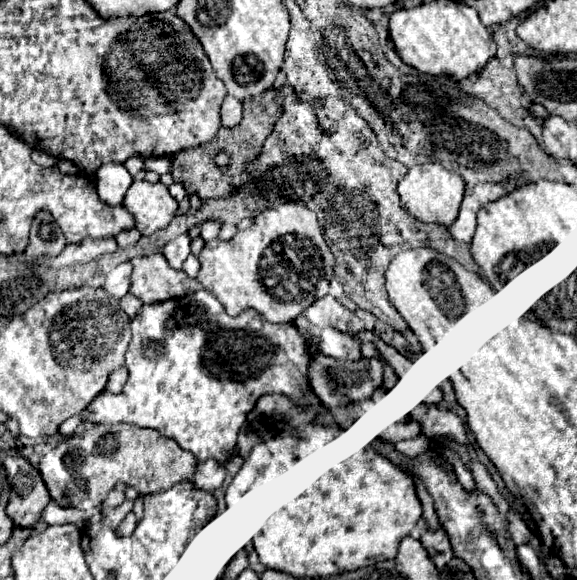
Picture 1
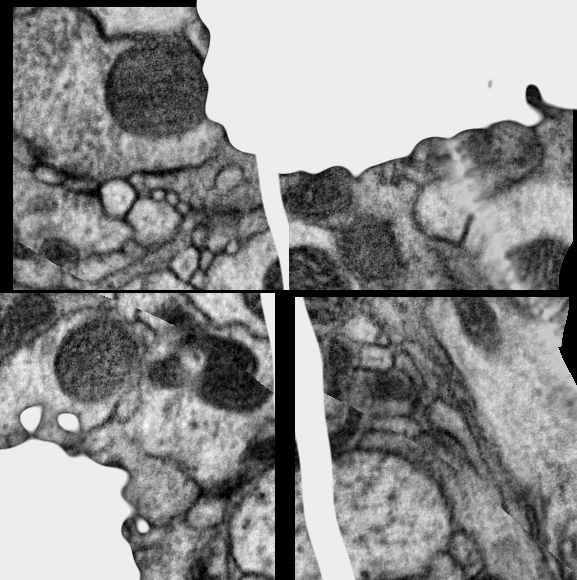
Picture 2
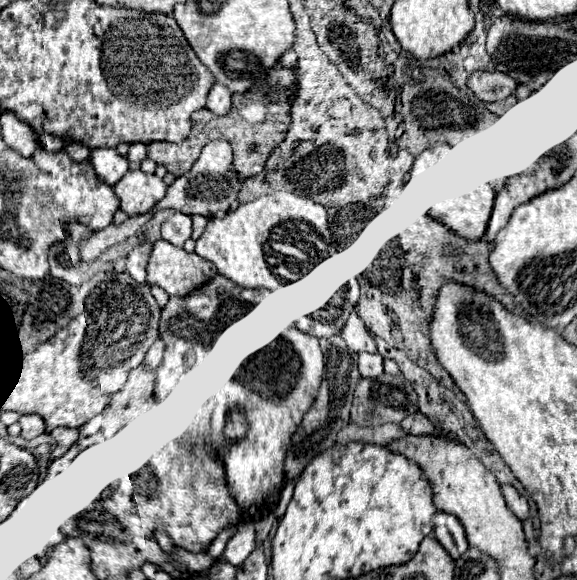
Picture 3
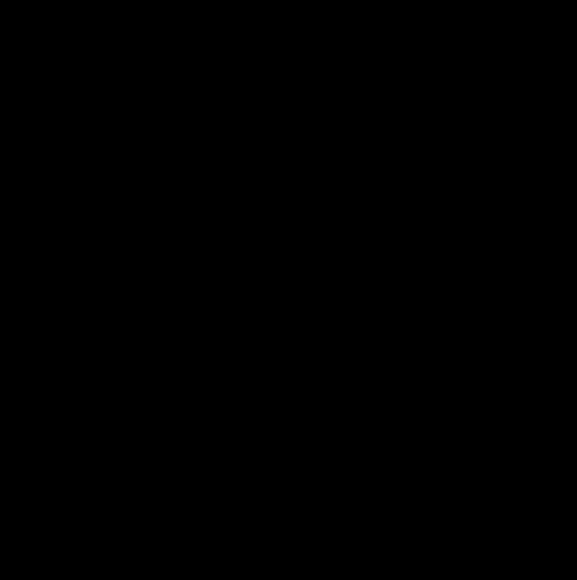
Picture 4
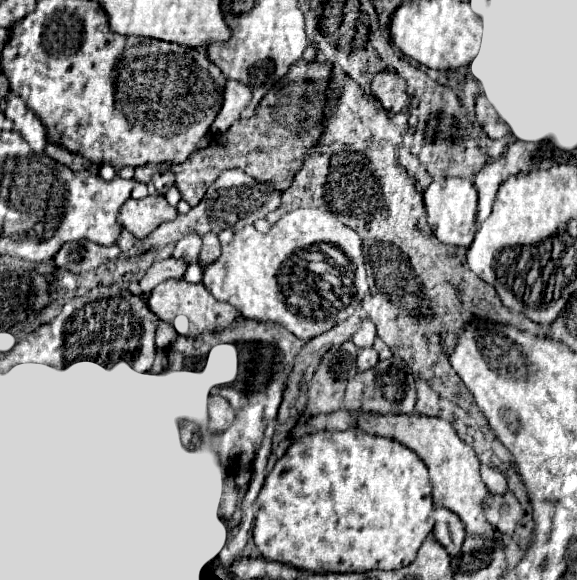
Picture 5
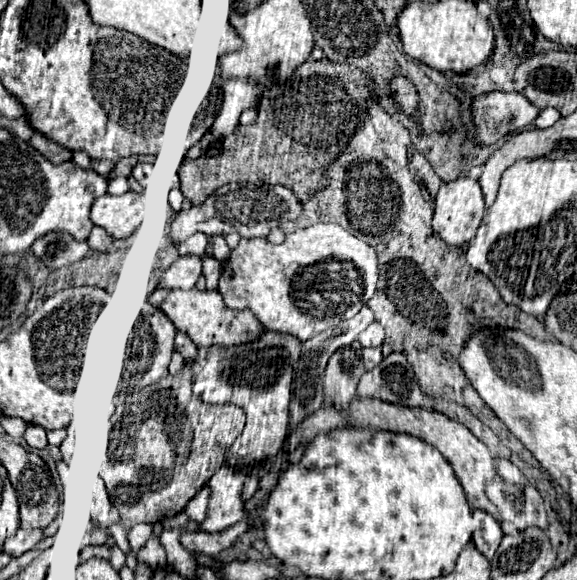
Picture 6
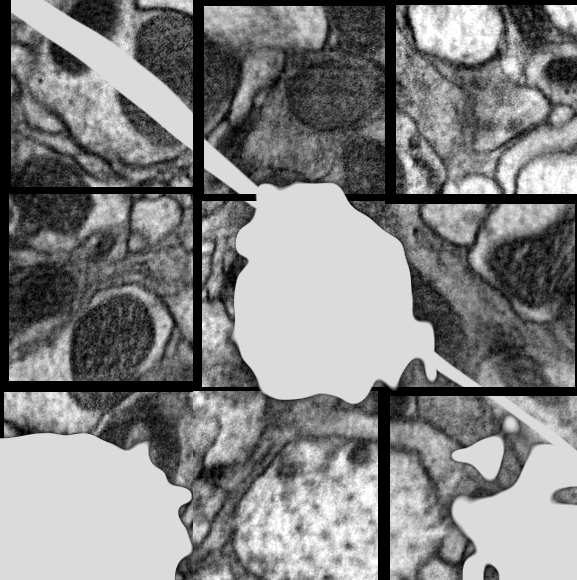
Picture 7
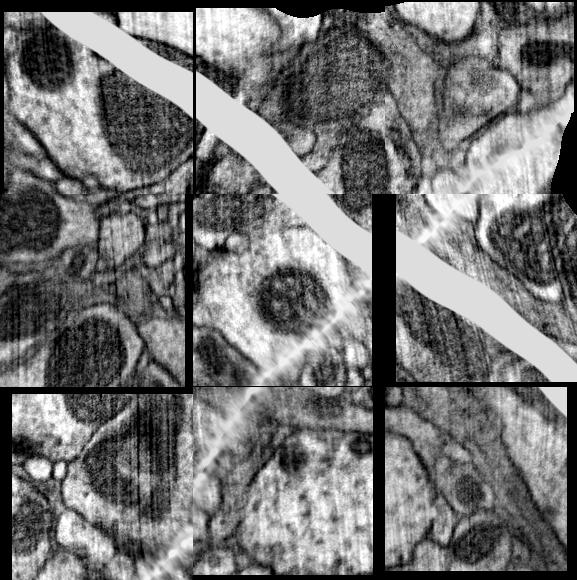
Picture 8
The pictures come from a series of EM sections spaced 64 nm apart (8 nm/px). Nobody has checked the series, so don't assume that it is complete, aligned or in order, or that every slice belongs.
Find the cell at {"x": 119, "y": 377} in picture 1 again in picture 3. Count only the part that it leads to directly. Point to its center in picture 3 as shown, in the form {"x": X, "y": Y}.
{"x": 155, "y": 357}

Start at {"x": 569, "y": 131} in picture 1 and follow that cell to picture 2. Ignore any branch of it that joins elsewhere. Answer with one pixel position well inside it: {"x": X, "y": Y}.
{"x": 529, "y": 244}

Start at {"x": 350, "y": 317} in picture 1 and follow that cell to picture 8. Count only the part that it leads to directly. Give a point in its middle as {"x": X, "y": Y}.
{"x": 357, "y": 356}

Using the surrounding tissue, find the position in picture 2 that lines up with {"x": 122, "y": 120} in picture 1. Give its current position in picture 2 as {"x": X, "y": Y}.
{"x": 126, "y": 137}

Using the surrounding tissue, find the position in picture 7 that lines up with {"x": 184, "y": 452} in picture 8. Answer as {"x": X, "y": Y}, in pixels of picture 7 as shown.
{"x": 187, "y": 437}

